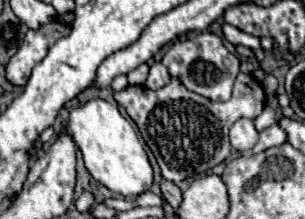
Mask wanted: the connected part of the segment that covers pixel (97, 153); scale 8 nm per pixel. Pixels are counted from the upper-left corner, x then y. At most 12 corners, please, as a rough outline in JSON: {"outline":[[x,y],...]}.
{"outline":[[100,97],[66,127],[98,183],[124,197],[150,189],[132,125]]}

